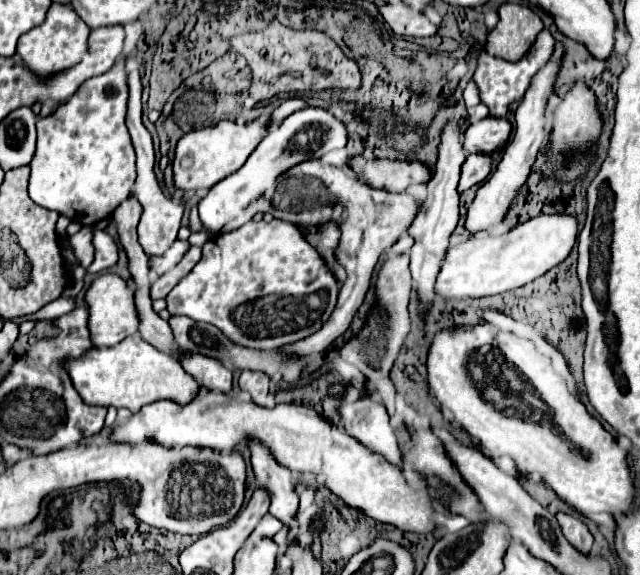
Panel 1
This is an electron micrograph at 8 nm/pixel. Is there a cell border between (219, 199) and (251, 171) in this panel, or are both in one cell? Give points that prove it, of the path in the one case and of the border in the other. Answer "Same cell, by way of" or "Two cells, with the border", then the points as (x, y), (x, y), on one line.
Same cell, by way of (234, 185)

